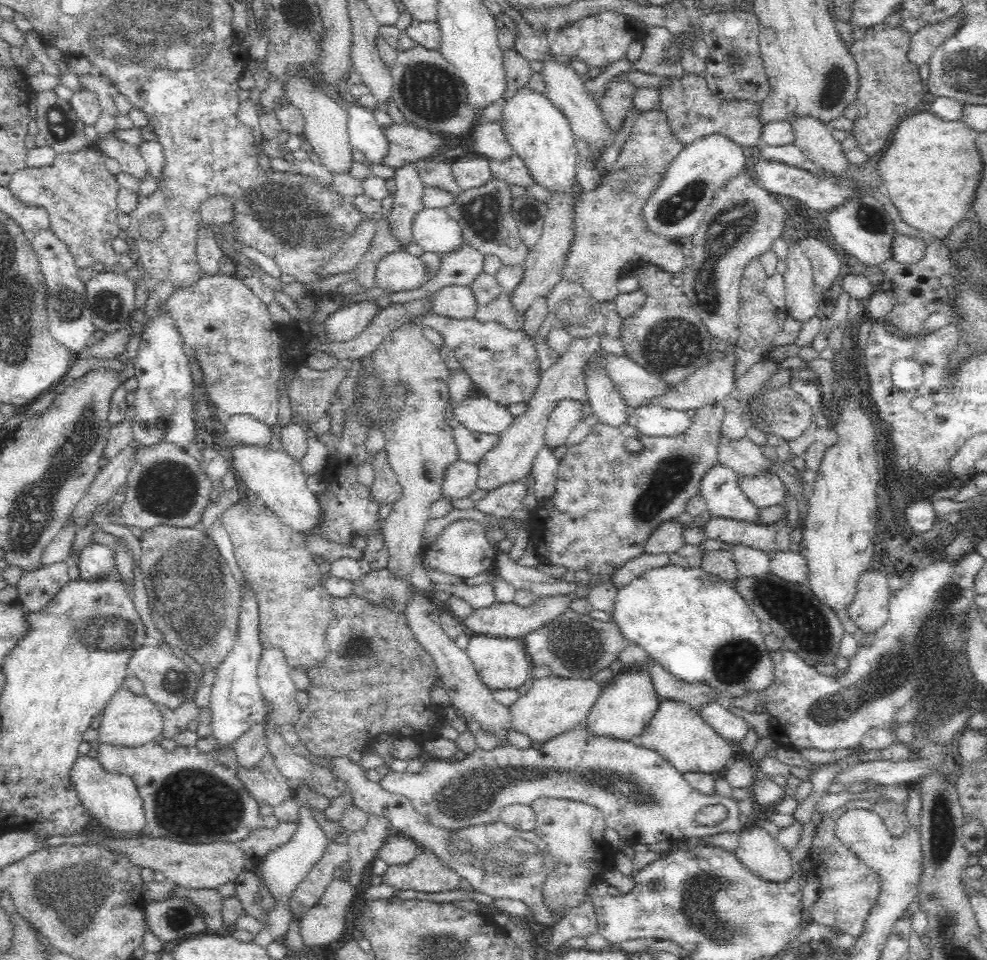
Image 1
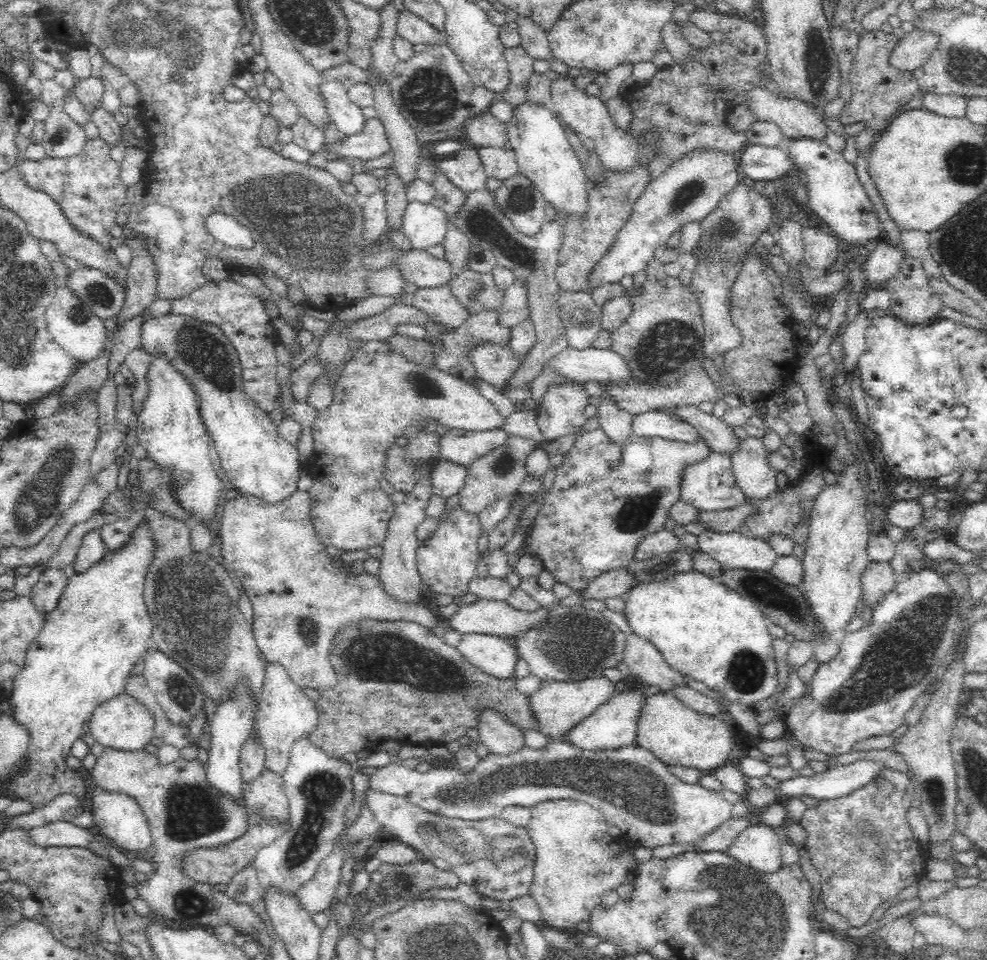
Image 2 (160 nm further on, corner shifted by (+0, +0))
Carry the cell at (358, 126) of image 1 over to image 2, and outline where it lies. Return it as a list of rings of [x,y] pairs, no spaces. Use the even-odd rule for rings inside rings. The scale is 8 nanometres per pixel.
[[[329,81],[321,85],[322,95],[326,97],[328,111],[332,115],[332,122],[345,136],[360,134],[366,126],[366,118],[362,114],[362,107],[354,104],[347,95],[343,82]]]

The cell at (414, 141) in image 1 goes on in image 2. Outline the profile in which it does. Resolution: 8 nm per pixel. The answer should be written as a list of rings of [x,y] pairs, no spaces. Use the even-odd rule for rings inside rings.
[[[371,118],[366,120],[366,126],[360,134],[345,136],[339,143],[325,142],[322,150],[332,150],[348,161],[355,158],[368,161],[386,156],[390,152],[390,148],[384,125],[380,119]]]

